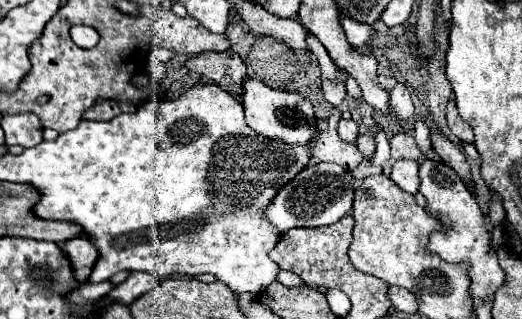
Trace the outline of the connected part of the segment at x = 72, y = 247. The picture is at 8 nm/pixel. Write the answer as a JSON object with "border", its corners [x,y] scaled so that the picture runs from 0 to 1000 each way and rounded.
{"border":[[[142,743],[134,755],[115,762],[115,781],[123,806],[134,818],[142,875],[153,887],[153,875],[165,875],[172,862],[176,824],[184,818],[184,774],[165,743]]]}

